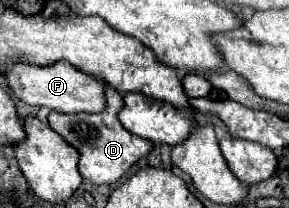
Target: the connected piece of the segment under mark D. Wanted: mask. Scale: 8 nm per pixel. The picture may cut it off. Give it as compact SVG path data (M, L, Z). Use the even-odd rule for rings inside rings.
M107 88L105 96L107 96L107 108L99 114L61 114L61 112L49 114L49 126L81 154L79 172L85 180L93 184L117 182L137 160L147 156L153 148L149 140L133 136L121 126L117 114L123 106L123 96L113 88Z

